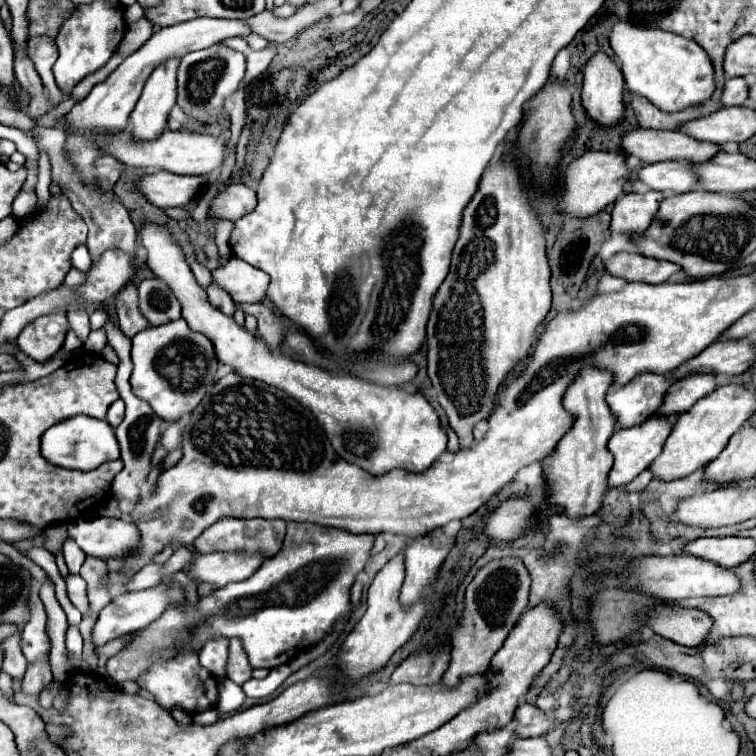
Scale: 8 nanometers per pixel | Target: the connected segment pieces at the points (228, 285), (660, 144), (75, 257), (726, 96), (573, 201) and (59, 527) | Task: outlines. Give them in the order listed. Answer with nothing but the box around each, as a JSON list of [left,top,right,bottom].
[[212,258,270,304],[622,130,722,164],[72,246,92,270],[722,78,748,106],[560,152,630,218],[44,523,68,554]]

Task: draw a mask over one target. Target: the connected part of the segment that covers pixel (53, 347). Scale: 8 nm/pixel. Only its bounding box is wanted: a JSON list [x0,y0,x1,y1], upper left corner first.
[18,314,68,362]

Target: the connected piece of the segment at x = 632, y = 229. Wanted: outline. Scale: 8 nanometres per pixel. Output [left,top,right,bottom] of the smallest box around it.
[610,192,664,240]

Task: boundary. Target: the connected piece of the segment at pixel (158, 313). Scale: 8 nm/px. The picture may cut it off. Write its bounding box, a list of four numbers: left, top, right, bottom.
[138,278,182,326]

